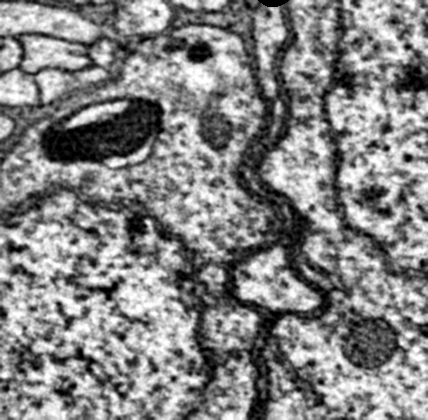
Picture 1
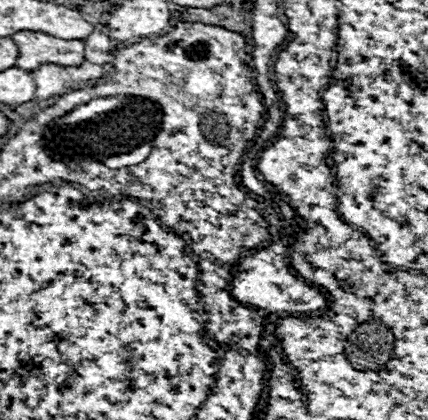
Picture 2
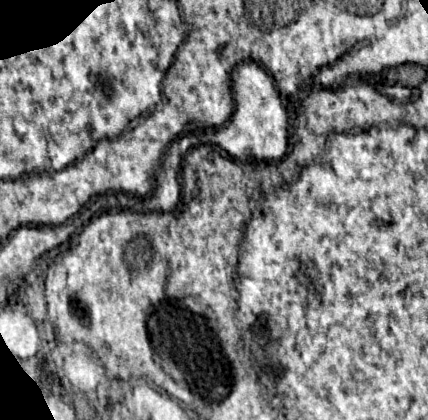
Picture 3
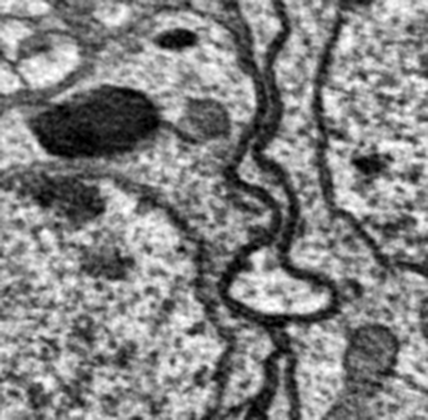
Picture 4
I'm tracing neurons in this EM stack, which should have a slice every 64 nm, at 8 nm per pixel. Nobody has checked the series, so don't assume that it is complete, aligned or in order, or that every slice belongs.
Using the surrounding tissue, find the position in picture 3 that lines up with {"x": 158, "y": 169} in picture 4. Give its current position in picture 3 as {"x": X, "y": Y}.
{"x": 209, "y": 278}

